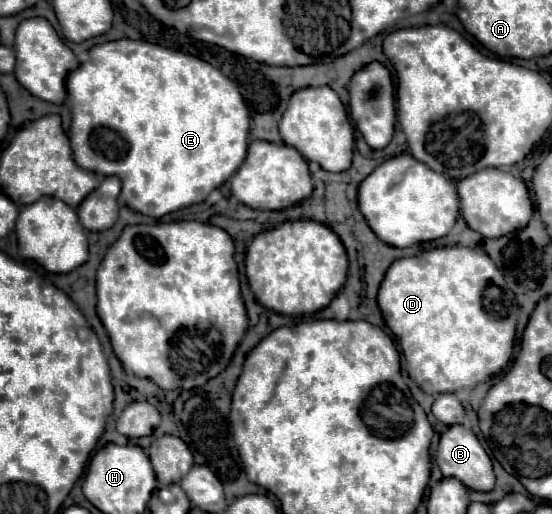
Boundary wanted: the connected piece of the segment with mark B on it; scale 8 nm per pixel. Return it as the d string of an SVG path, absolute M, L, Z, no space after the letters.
M451 425L441 435L439 449L437 449L437 465L443 473L443 477L455 477L473 491L491 491L495 487L495 473L493 473L493 463L491 463L489 455L481 447L479 439L463 425Z

